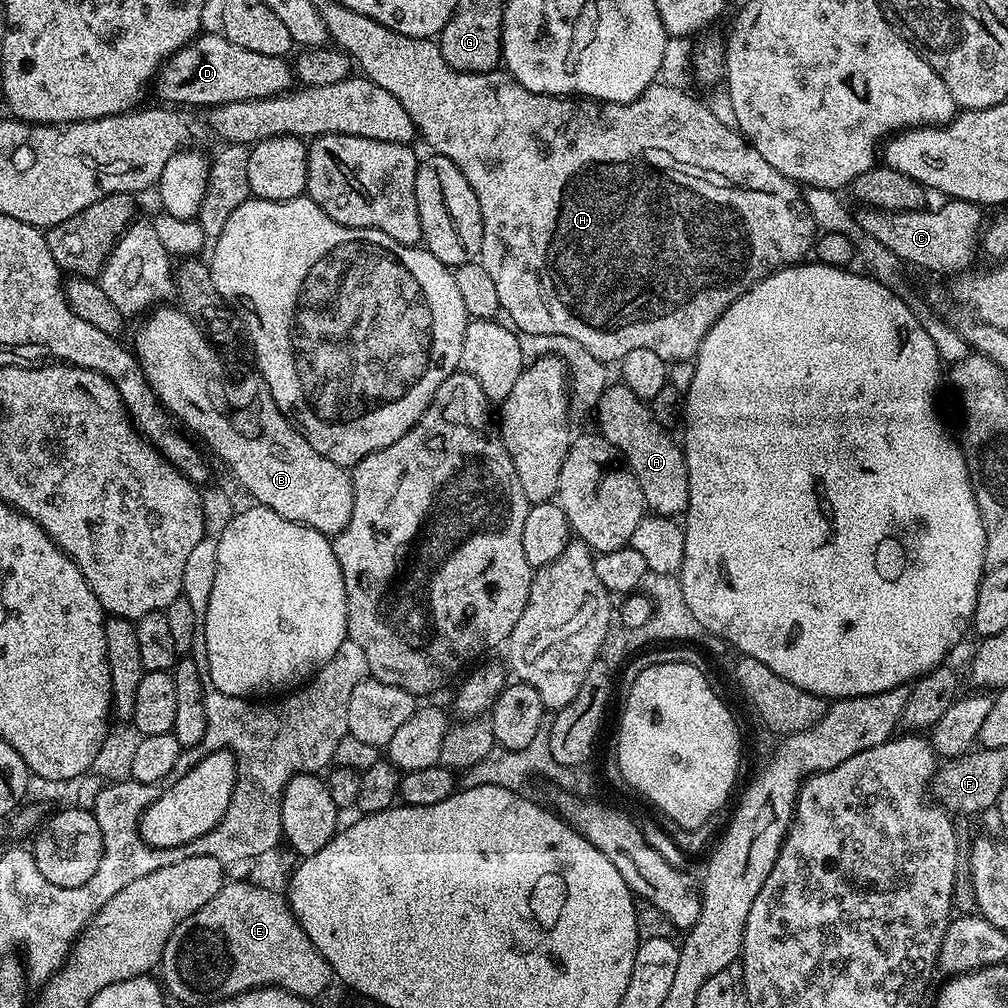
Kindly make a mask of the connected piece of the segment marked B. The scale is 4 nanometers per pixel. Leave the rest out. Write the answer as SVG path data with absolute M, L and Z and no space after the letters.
M172 306L153 307L143 317L145 320L137 326L136 337L132 340L133 345L131 344L136 360L144 371L144 377L160 405L201 445L209 444L212 447L213 454L232 471L233 478L256 499L253 501L257 505L272 508L274 514L282 514L282 518L290 522L305 524L318 530L323 536L335 538L346 526L346 522L350 522L350 514L354 510L351 475L340 465L330 462L330 458L318 454L318 450L314 450L314 446L306 442L300 429L280 413L260 375L252 374L241 380L227 380L228 372L220 361L221 353L208 339L203 327L187 311L176 306L168 307Z

